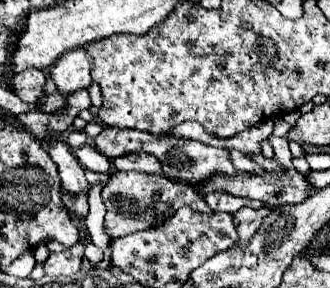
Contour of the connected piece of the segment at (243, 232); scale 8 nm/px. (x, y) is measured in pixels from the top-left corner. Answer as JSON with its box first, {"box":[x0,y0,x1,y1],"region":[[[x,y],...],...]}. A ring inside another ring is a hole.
{"box":[234,208,270,244],"region":[[[240,208],[234,216],[236,220],[236,230],[240,232],[240,238],[236,240],[236,244],[246,244],[254,232],[258,230],[258,226],[262,224],[262,220],[268,216],[266,212],[270,212],[268,208],[260,208],[260,210],[254,210],[254,208]]]}

